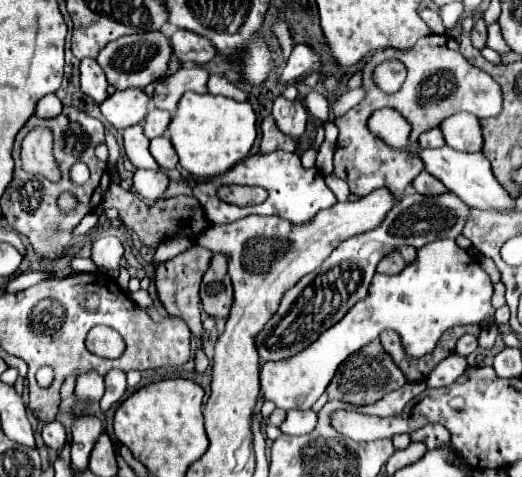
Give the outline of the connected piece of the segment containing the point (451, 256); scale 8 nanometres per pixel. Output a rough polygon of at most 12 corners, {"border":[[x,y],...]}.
{"border":[[455,240],[398,276],[310,348],[262,364],[264,398],[308,410],[336,368],[384,328],[406,354],[496,310],[492,282]]}

